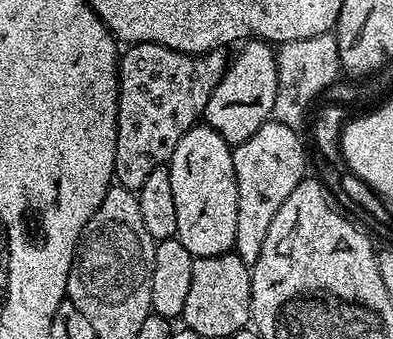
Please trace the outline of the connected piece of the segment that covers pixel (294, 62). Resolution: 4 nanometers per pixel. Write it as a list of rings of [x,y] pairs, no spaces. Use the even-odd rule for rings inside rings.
[[[333,34],[304,37],[300,41],[283,43],[277,48],[278,89],[273,118],[277,122],[295,129],[301,128],[306,114],[311,114],[310,106],[317,95],[325,96],[330,86],[339,82],[342,62],[338,40]]]

